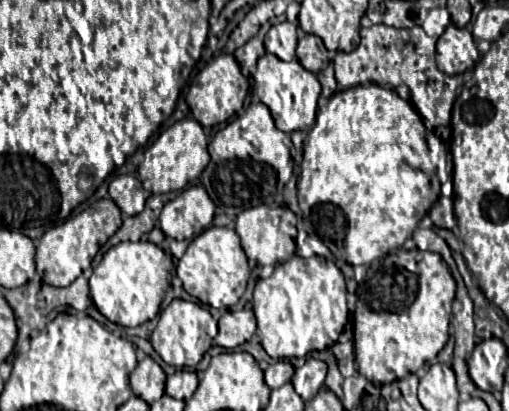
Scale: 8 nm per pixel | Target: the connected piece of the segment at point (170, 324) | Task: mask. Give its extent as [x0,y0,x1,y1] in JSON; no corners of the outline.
[150,300,218,366]

